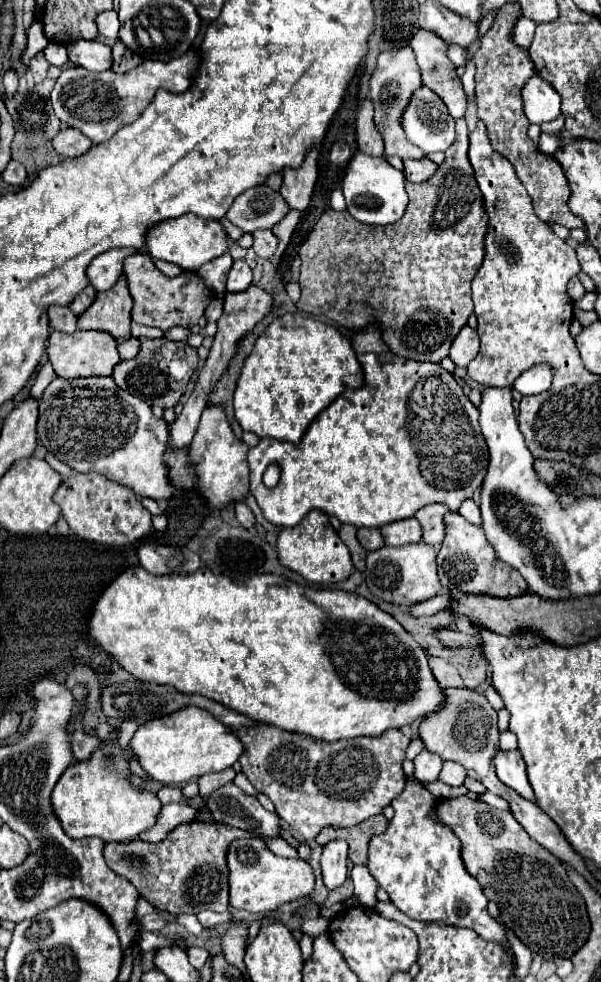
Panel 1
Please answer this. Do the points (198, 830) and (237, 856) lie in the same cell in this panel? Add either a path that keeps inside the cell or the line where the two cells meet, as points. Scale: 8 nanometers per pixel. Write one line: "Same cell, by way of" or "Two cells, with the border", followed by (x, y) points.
Two cells, with the border (229, 905), (229, 869), (227, 864), (227, 854), (230, 845), (234, 841), (237, 841), (238, 839), (244, 840), (251, 838), (261, 838)

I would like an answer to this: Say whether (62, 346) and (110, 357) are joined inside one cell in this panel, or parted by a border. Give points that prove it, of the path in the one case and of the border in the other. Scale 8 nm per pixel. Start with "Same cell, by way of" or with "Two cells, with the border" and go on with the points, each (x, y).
Same cell, by way of (86, 354)

